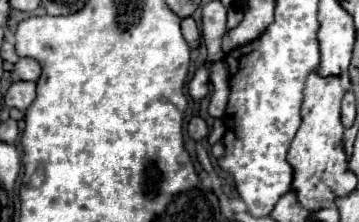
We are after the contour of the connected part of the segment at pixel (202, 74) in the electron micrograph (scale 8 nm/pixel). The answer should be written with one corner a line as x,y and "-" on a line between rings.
206,63
194,73
194,77
192,77
190,85
188,85
188,93
192,95
192,99
200,101
200,99
204,99
208,95
208,79
210,79
210,65

